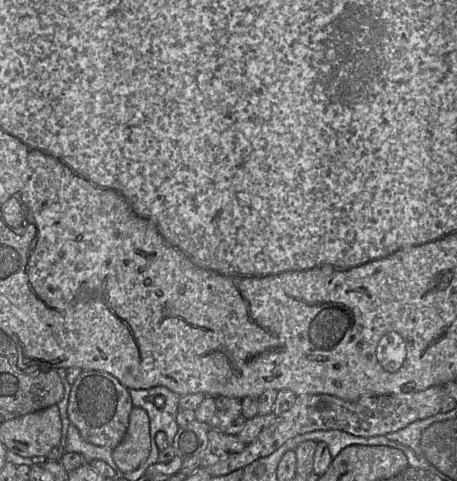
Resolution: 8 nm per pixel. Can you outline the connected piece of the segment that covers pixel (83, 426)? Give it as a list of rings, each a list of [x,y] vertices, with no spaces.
[[[83,370],[70,391],[68,418],[85,441],[114,449],[126,434],[133,408],[129,389],[117,378],[103,371]]]

